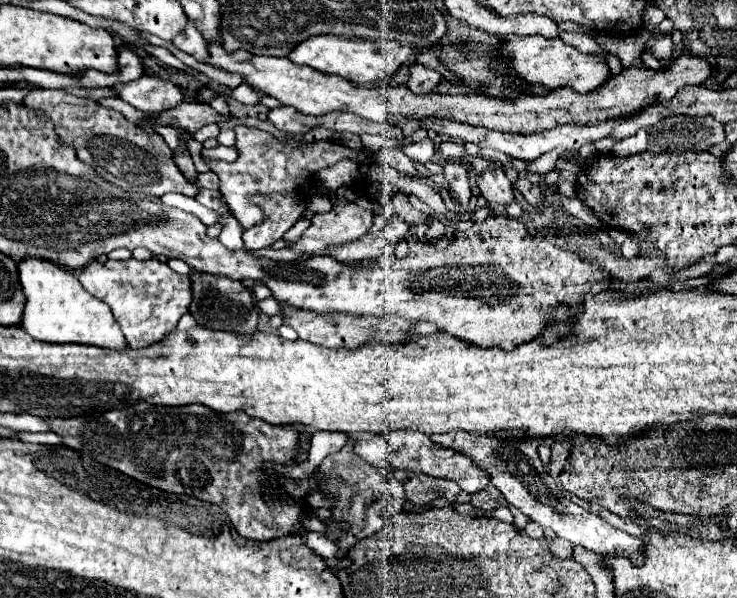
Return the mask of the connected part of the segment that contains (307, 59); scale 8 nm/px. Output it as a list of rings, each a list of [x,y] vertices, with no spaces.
[[[319,35],[303,41],[303,45],[297,45],[289,53],[289,59],[297,65],[307,65],[315,71],[323,71],[327,75],[339,75],[351,83],[363,85],[391,79],[401,65],[413,63],[415,57],[423,51],[425,51],[423,47],[403,45],[401,41],[367,41],[343,35]]]

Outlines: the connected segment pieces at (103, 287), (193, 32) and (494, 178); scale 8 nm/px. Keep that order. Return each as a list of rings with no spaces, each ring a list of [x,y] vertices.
[[[131,257],[127,261],[91,261],[91,265],[79,271],[79,281],[93,297],[113,309],[113,317],[133,349],[161,341],[175,329],[179,317],[187,313],[191,303],[189,277],[171,271],[169,265],[159,259],[137,261]]]
[[[191,19],[187,21],[187,29],[185,29],[183,33],[175,35],[173,45],[175,45],[177,49],[193,55],[193,57],[195,57],[197,61],[201,61],[201,63],[205,63],[205,59],[207,59],[207,43],[203,41],[203,35],[199,33],[195,21],[191,21]]]
[[[487,167],[487,171],[481,175],[479,191],[489,205],[509,205],[515,201],[513,183],[497,167]]]

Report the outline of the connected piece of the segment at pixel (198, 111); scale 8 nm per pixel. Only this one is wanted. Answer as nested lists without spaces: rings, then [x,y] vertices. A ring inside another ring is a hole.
[[[181,101],[175,109],[167,109],[167,113],[159,113],[153,117],[145,117],[137,123],[137,127],[141,127],[145,133],[155,133],[155,125],[169,125],[175,129],[183,129],[183,131],[191,131],[195,133],[197,129],[201,129],[203,125],[209,123],[219,123],[221,119],[227,119],[223,115],[219,115],[211,105],[207,103],[199,103],[199,101]]]

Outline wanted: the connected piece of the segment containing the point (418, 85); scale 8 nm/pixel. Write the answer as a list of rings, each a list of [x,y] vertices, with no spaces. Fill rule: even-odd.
[[[413,65],[411,67],[411,77],[409,77],[409,89],[417,95],[429,95],[433,93],[445,77],[433,69],[427,69],[423,65]]]

